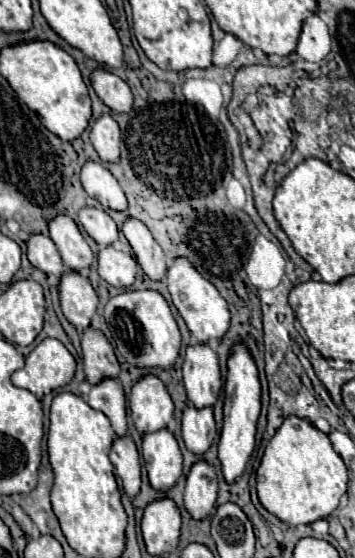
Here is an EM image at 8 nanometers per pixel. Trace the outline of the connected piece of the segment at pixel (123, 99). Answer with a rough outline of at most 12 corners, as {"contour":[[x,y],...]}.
{"contour":[[98,68],[98,98],[112,112],[130,112],[134,96],[122,78]]}

